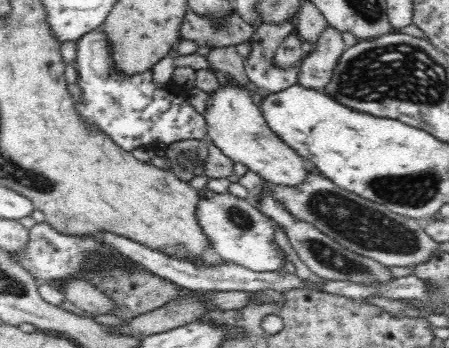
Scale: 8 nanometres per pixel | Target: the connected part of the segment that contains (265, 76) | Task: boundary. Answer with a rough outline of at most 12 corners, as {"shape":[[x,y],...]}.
{"shape":[[294,22],[261,24],[244,58],[248,81],[270,94],[298,85],[300,62],[274,60]]}

